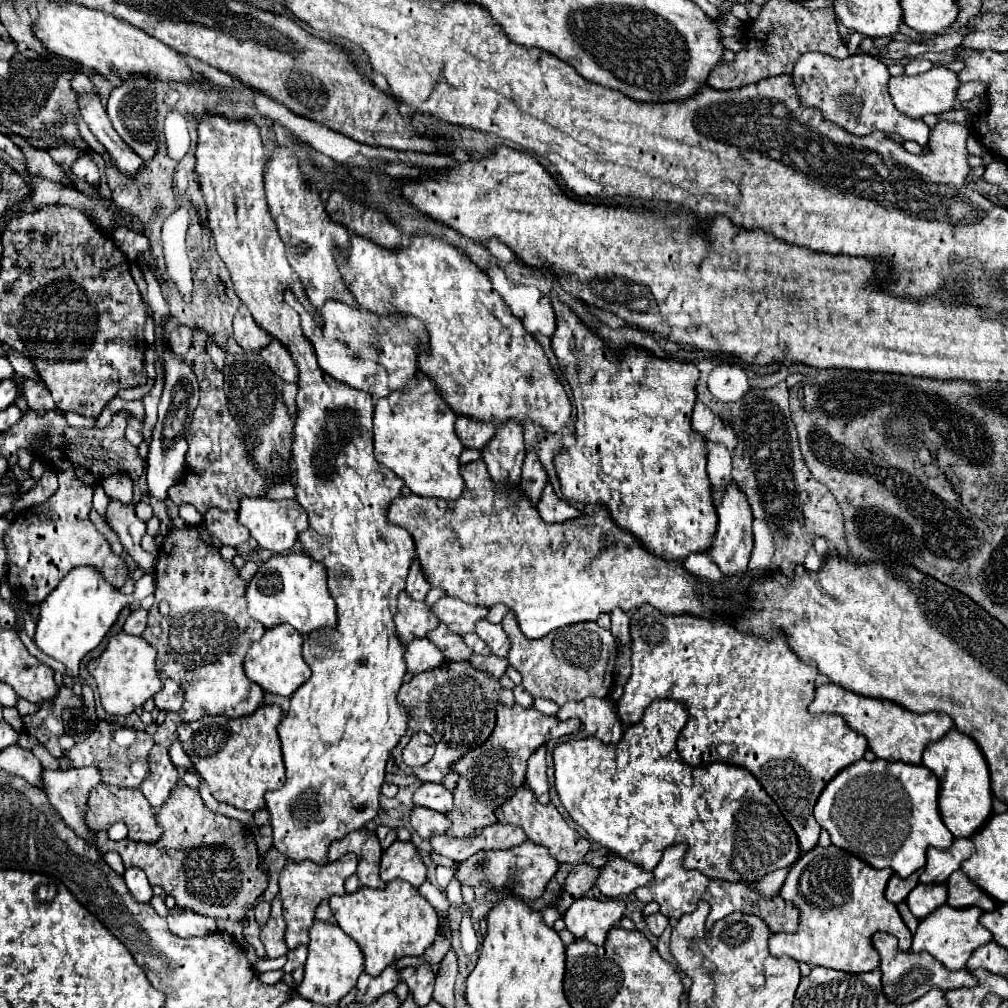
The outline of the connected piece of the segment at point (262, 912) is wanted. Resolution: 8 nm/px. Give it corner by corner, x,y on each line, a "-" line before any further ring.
260,901
260,903
254,907
254,919
256,919
256,923
262,927
262,925
266,925
268,917
270,917
270,903

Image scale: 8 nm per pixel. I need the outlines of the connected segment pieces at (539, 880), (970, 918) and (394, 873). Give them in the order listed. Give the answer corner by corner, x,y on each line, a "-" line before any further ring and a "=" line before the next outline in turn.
524,841
518,847
506,849
506,851
478,851
474,853
470,859
466,859
464,863
458,863
456,869
456,879
462,883
468,883
472,887
478,887
480,883
492,883
494,891
502,893
502,891
510,891
518,897
522,897
524,901
534,901
540,899
546,891
546,885
550,883
550,879
556,875
558,871
558,861
548,853
548,849
544,845
536,845
532,841
=
944,905
940,909
936,909
932,915
928,915
926,919
920,921
920,925
914,933
912,951
916,951
916,953
926,951
926,953
934,955
950,971
964,969
972,951
978,949
980,945
992,941
992,935
986,933
986,929
978,921
980,915
982,915
982,909
979,907
976,909
952,909
950,905
=
394,841
382,853
380,877
386,883
392,879
404,879
412,887
420,887
426,881
426,867
412,843

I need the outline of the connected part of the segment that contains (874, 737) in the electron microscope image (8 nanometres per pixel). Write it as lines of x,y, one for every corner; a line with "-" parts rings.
818,685
816,687
816,697
810,703
808,711
812,715
818,713
838,713
842,717
846,717
846,723
860,735
864,735
868,739
868,747
876,753
876,757
886,759
886,761
904,761
904,763
920,763
922,761
922,751
928,743
938,741
940,737
944,737
954,721
944,715
944,713
912,713
892,701
884,701
884,699
874,699
874,697
862,697
862,695
854,695
852,691
842,689
840,685

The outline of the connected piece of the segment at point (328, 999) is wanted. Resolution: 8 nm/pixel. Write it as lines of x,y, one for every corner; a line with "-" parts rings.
314,923
310,929
310,943
308,943
308,959
304,965
304,979
296,987
296,993
316,1005
336,1005
344,995
352,991
360,973
364,973
364,957
360,947
336,925

